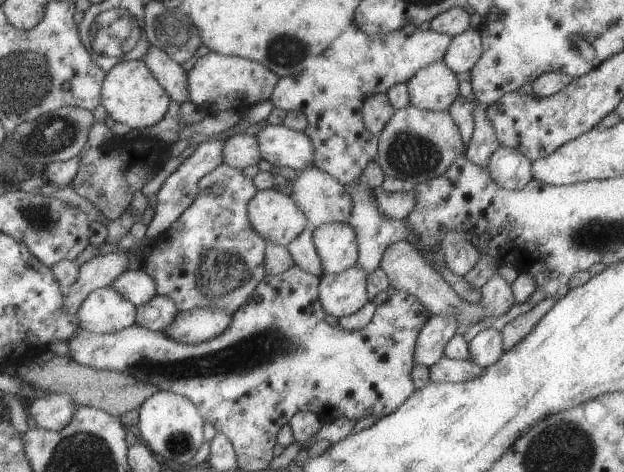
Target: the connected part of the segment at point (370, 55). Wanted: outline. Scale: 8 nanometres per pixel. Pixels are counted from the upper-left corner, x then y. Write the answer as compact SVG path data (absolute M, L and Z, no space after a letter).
M353 20L329 43L327 48L311 58L299 72L278 77L270 96L271 102L281 110L303 111L307 121L303 134L309 138L313 149L312 164L330 174L345 188L353 186L363 182L363 169L370 162L375 161L378 155L378 135L371 134L362 121L360 108L363 99L386 93L388 88L409 80L418 68L441 61L450 40L451 37L448 34L435 32L431 28L425 31L417 29L409 35L404 35L400 28L388 33L366 35L366 32L357 28Z

